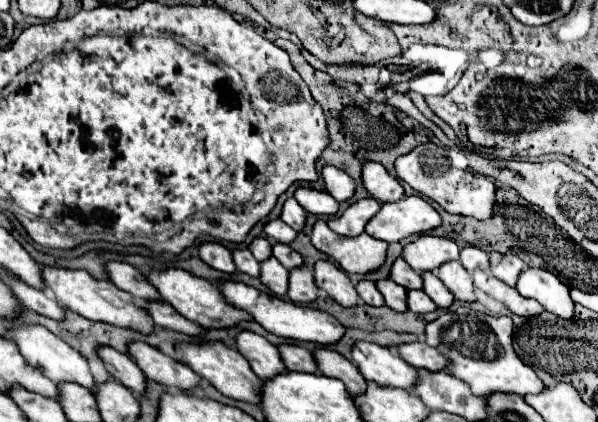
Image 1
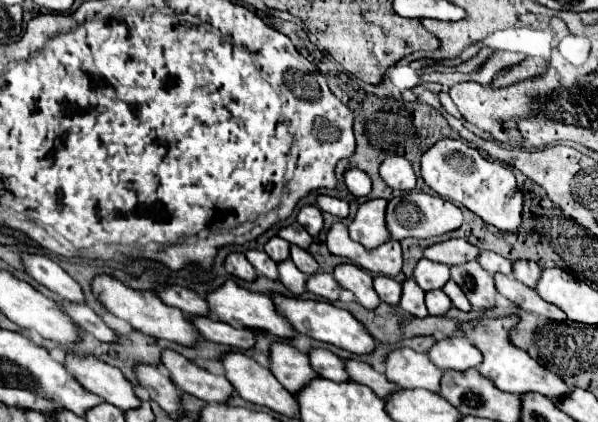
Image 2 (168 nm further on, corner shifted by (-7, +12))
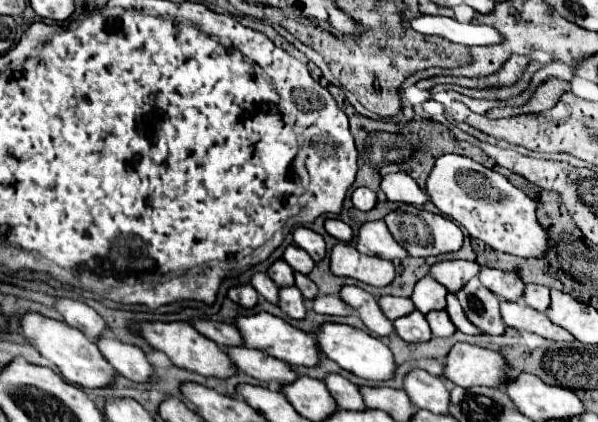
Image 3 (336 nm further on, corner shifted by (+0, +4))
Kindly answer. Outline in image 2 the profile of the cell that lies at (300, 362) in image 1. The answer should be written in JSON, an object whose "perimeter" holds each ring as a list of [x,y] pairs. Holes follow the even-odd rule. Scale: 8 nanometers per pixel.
{"perimeter":[[[321,348],[311,350],[309,360],[311,360],[313,370],[319,376],[325,376],[327,380],[333,380],[333,382],[347,382],[347,380],[351,380],[347,370],[345,370],[345,362],[341,358],[337,358],[329,350],[321,350]]]}

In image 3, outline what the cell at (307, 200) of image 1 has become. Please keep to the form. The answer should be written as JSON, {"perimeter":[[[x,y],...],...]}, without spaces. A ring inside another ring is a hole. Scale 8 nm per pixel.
{"perimeter":[[[328,218],[328,220],[324,222],[324,228],[326,228],[326,232],[328,232],[330,236],[338,238],[340,242],[348,242],[348,240],[352,238],[352,228],[350,228],[346,222],[338,220],[338,218]]]}

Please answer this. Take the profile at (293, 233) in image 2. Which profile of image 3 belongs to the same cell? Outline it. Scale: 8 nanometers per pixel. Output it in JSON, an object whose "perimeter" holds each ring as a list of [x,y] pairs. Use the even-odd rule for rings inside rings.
{"perimeter":[[[286,246],[284,250],[284,260],[296,270],[296,272],[302,272],[302,274],[308,274],[314,266],[314,260],[308,256],[308,252],[304,252],[300,246]]]}

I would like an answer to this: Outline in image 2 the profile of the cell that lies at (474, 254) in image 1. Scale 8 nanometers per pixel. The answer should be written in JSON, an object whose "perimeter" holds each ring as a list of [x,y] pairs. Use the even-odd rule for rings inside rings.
{"perimeter":[[[481,252],[477,262],[479,262],[487,272],[491,272],[491,274],[501,272],[501,274],[507,274],[507,276],[509,276],[509,274],[513,272],[513,264],[511,264],[511,260],[503,258],[503,256],[495,254],[495,252]]]}

